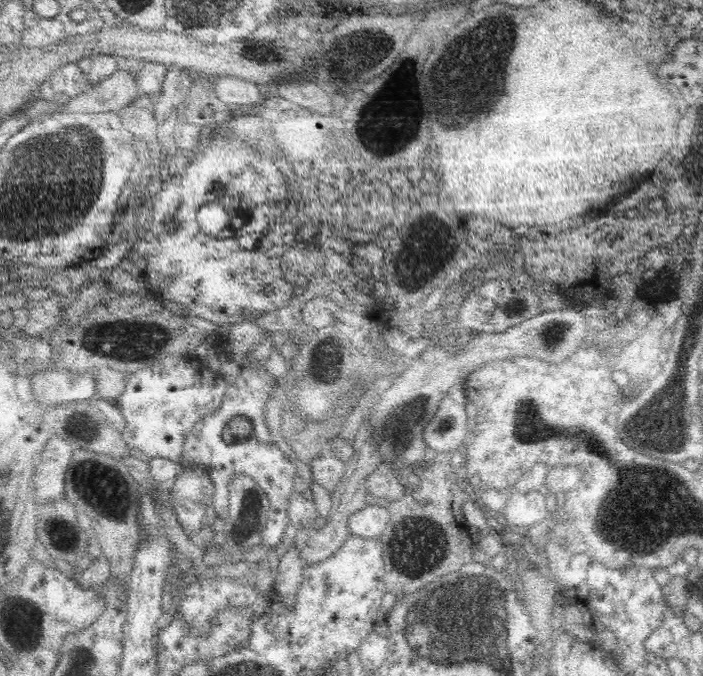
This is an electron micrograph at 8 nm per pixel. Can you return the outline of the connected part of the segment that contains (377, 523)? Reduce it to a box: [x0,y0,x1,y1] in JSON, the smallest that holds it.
[349,502,390,538]

